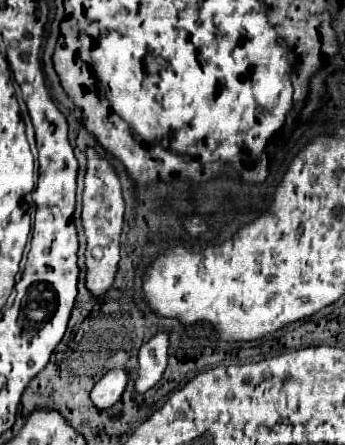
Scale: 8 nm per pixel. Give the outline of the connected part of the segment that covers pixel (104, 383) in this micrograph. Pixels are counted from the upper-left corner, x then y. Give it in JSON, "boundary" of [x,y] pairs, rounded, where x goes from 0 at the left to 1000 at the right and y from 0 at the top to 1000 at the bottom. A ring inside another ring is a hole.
{"boundary":[[[330,827],[330,831],[307,836],[278,858],[278,867],[267,872],[267,885],[261,885],[278,917],[296,921],[296,917],[313,917],[313,912],[336,908],[354,890],[365,863],[371,863],[371,849],[377,849],[377,840],[371,840],[365,827]]]}

